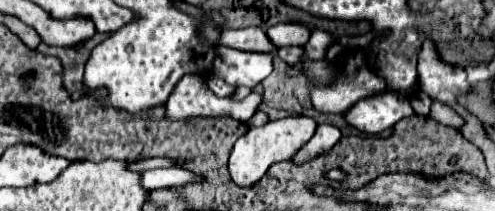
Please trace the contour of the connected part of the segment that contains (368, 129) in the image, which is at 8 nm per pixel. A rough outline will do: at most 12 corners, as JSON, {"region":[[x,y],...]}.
{"region":[[386,91],[360,99],[344,119],[372,135],[414,109],[408,97]]}

